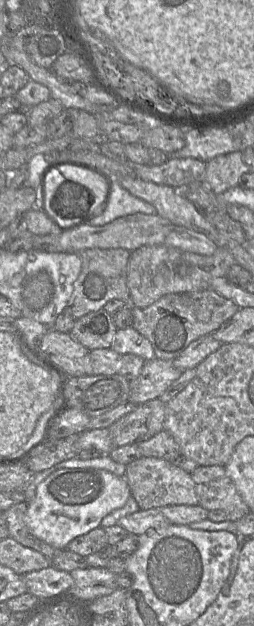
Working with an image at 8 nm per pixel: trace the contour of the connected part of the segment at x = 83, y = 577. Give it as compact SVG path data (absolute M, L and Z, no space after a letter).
M88 567L71 571L73 585L64 589L85 603L109 595L118 588L117 574L105 567Z

